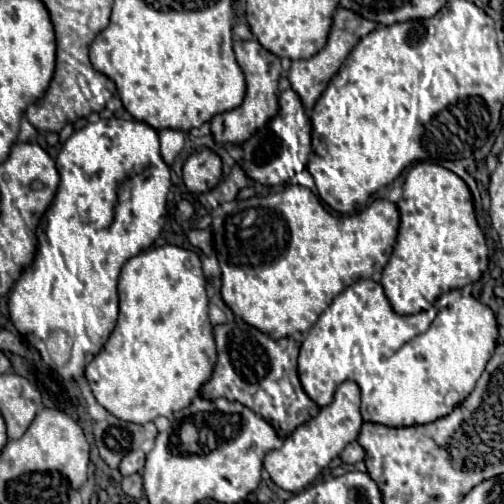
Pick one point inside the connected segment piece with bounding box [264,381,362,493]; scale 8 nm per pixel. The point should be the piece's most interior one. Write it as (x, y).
(312, 446)

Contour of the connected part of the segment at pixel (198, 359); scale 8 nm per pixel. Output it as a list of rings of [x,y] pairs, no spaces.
[[[164,245],[144,251],[126,261],[118,283],[120,317],[104,347],[86,365],[84,377],[96,401],[114,417],[130,423],[150,423],[156,417],[172,415],[190,405],[200,387],[210,379],[216,363],[216,343],[208,319],[206,279],[200,257],[194,251]]]

